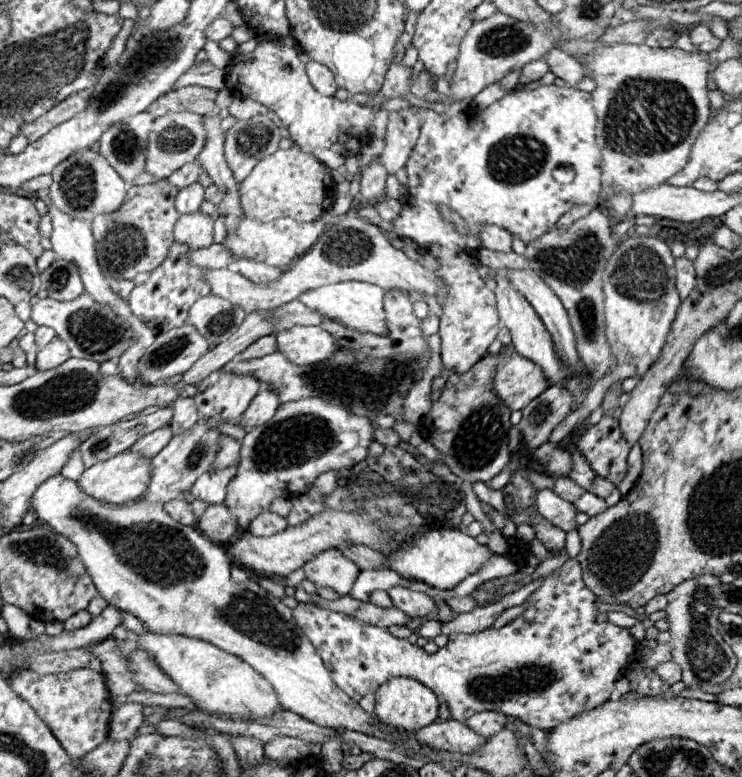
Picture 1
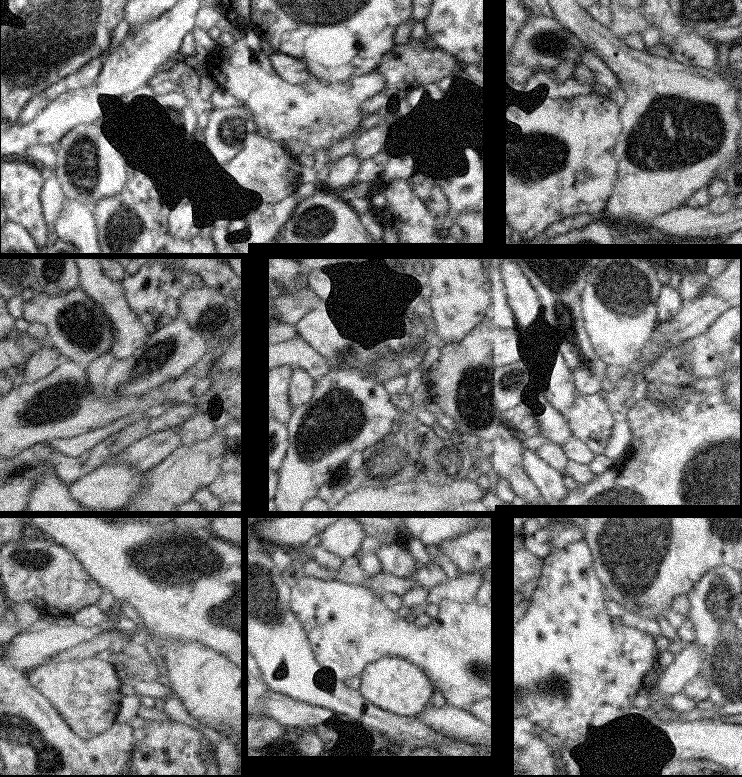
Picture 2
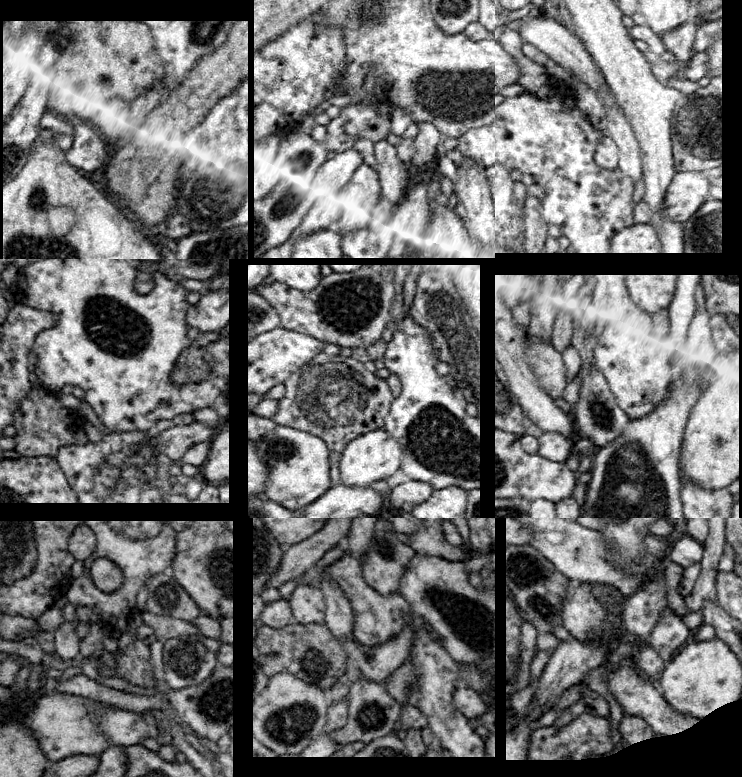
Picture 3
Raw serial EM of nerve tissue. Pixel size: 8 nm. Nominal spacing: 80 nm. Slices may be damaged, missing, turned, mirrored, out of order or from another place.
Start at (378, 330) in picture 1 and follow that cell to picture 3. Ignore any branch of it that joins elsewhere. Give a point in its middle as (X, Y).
(297, 464)

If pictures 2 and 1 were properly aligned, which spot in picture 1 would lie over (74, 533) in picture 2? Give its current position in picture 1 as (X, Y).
(72, 520)

